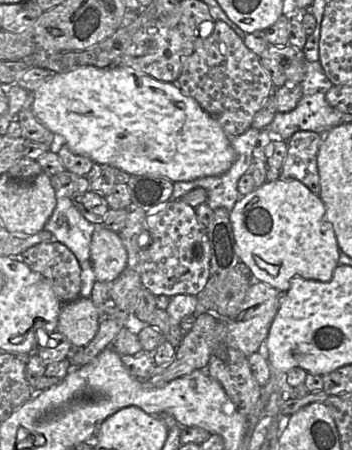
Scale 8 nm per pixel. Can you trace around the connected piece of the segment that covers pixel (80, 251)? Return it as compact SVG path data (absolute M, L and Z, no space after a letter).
M52 175L48 176L55 189L56 207L44 230L50 231L55 241L67 246L76 256L81 268L80 297L89 298L97 281L90 262L91 239L97 224L85 219L75 207L72 198L62 192L60 185L54 184Z

